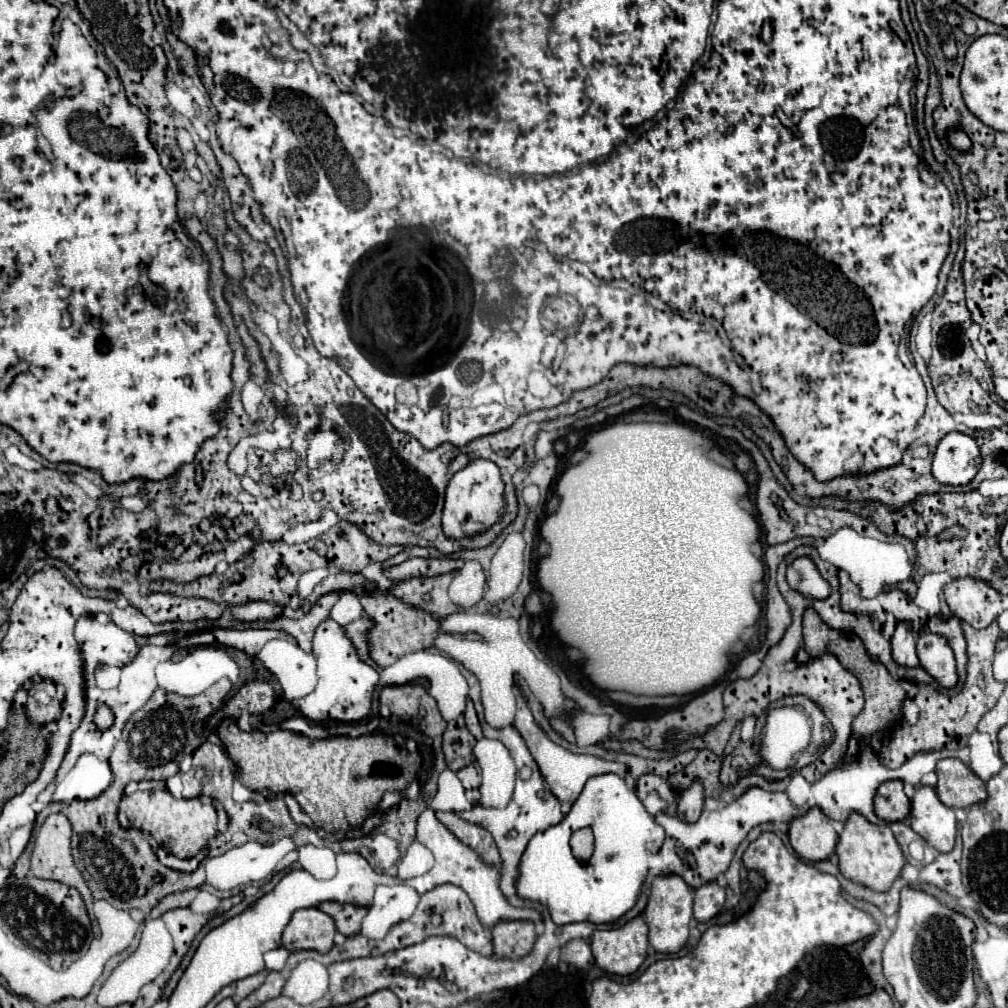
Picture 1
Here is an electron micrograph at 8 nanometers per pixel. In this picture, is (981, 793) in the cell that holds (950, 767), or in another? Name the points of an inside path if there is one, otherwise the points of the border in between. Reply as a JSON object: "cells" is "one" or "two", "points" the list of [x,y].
{"cells":"one","points":[[960,784]]}

